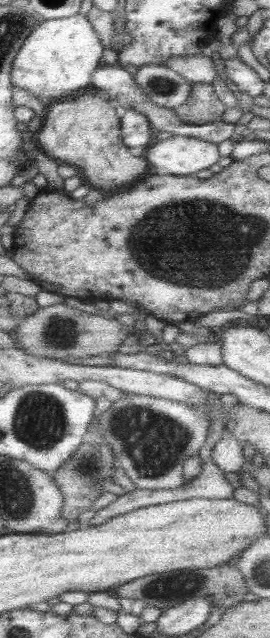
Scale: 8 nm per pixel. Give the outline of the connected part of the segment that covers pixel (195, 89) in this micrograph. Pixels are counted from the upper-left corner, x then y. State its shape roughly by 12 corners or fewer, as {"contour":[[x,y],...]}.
{"contour":[[192,83],[173,113],[185,123],[221,120],[225,110],[212,84]]}

